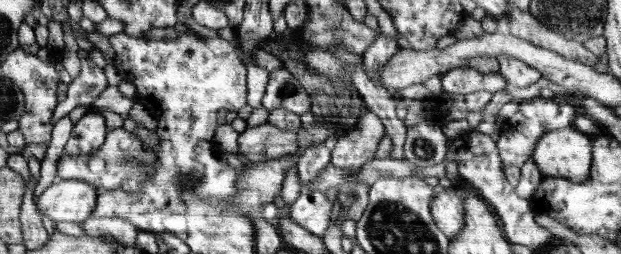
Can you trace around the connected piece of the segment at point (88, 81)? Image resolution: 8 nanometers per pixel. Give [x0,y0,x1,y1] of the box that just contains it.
[53,49,108,123]

